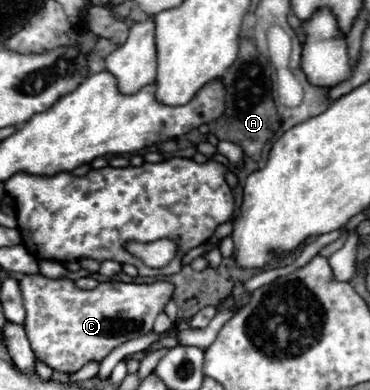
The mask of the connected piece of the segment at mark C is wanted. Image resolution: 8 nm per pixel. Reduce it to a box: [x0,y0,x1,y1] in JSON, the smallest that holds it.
[20,273,174,373]

